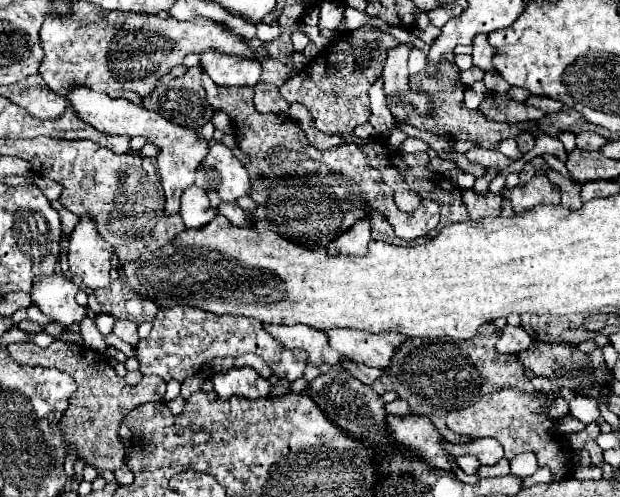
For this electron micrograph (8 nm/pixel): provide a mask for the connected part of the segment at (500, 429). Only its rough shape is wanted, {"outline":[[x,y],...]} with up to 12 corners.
{"outline":[[497,391],[447,415],[447,427],[495,437],[507,459],[537,453],[555,481],[569,479],[565,451],[539,415],[549,393]]}

